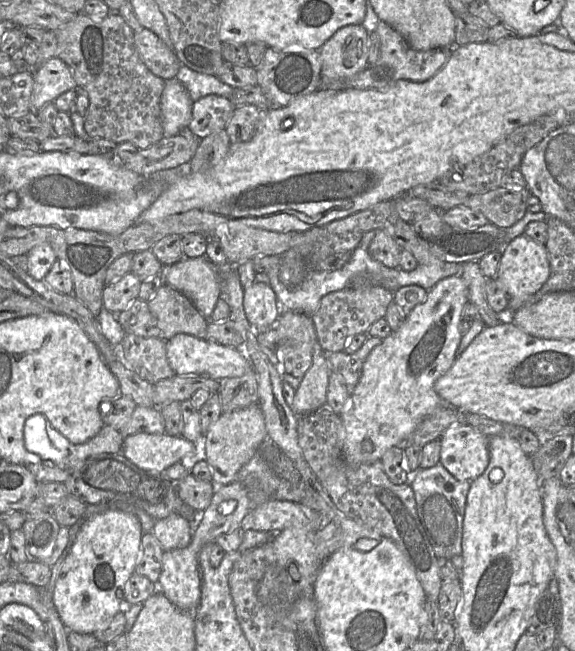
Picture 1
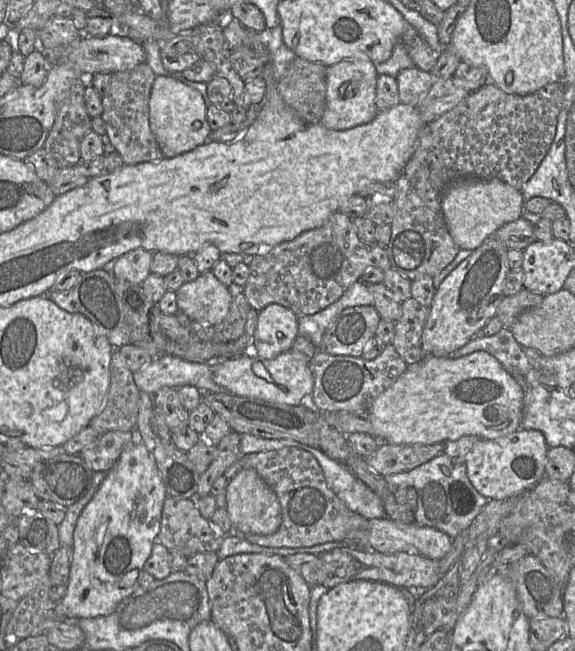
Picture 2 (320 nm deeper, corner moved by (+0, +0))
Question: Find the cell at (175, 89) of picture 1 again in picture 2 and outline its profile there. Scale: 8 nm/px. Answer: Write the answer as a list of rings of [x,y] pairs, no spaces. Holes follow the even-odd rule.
[[[170,75],[156,76],[154,80],[149,100],[149,122],[165,158],[176,157],[205,144],[212,131],[200,92]]]

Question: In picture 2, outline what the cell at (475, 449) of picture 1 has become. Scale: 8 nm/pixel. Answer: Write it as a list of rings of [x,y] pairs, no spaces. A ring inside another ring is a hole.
[[[520,428],[496,439],[479,439],[465,457],[468,479],[488,500],[519,495],[545,477],[548,449],[543,433],[534,429]]]

